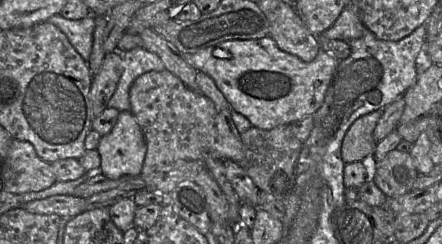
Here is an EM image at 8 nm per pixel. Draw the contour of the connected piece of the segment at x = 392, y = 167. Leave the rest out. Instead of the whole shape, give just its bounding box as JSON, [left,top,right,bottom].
[373,149,418,197]

